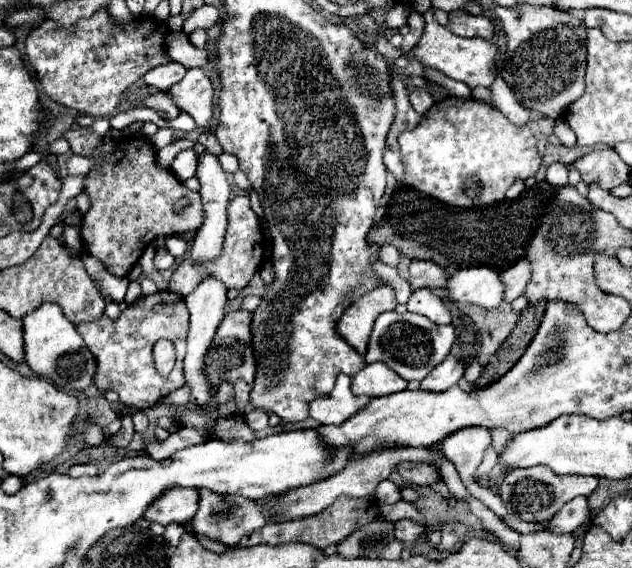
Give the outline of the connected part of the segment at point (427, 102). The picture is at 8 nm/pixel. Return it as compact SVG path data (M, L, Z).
M416 88L414 92L410 92L408 98L410 98L412 108L414 108L418 114L424 114L424 112L434 104L432 96L430 96L426 90L422 90L422 88Z

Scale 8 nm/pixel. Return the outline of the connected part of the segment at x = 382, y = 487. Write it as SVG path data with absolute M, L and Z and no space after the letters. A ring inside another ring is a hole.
M384 480L376 488L376 498L384 504L394 504L400 500L400 490L394 486L392 480Z

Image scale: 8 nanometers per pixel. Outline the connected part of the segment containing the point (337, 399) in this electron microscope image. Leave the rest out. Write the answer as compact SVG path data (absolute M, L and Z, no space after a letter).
M340 374L328 396L318 396L310 402L310 416L320 424L342 424L368 404L368 396L354 396L348 386L348 376Z

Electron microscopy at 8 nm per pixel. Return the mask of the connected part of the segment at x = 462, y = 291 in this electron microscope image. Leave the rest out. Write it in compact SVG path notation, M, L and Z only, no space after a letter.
M488 266L456 270L450 276L446 290L454 302L468 302L482 308L496 308L502 304L500 274Z

